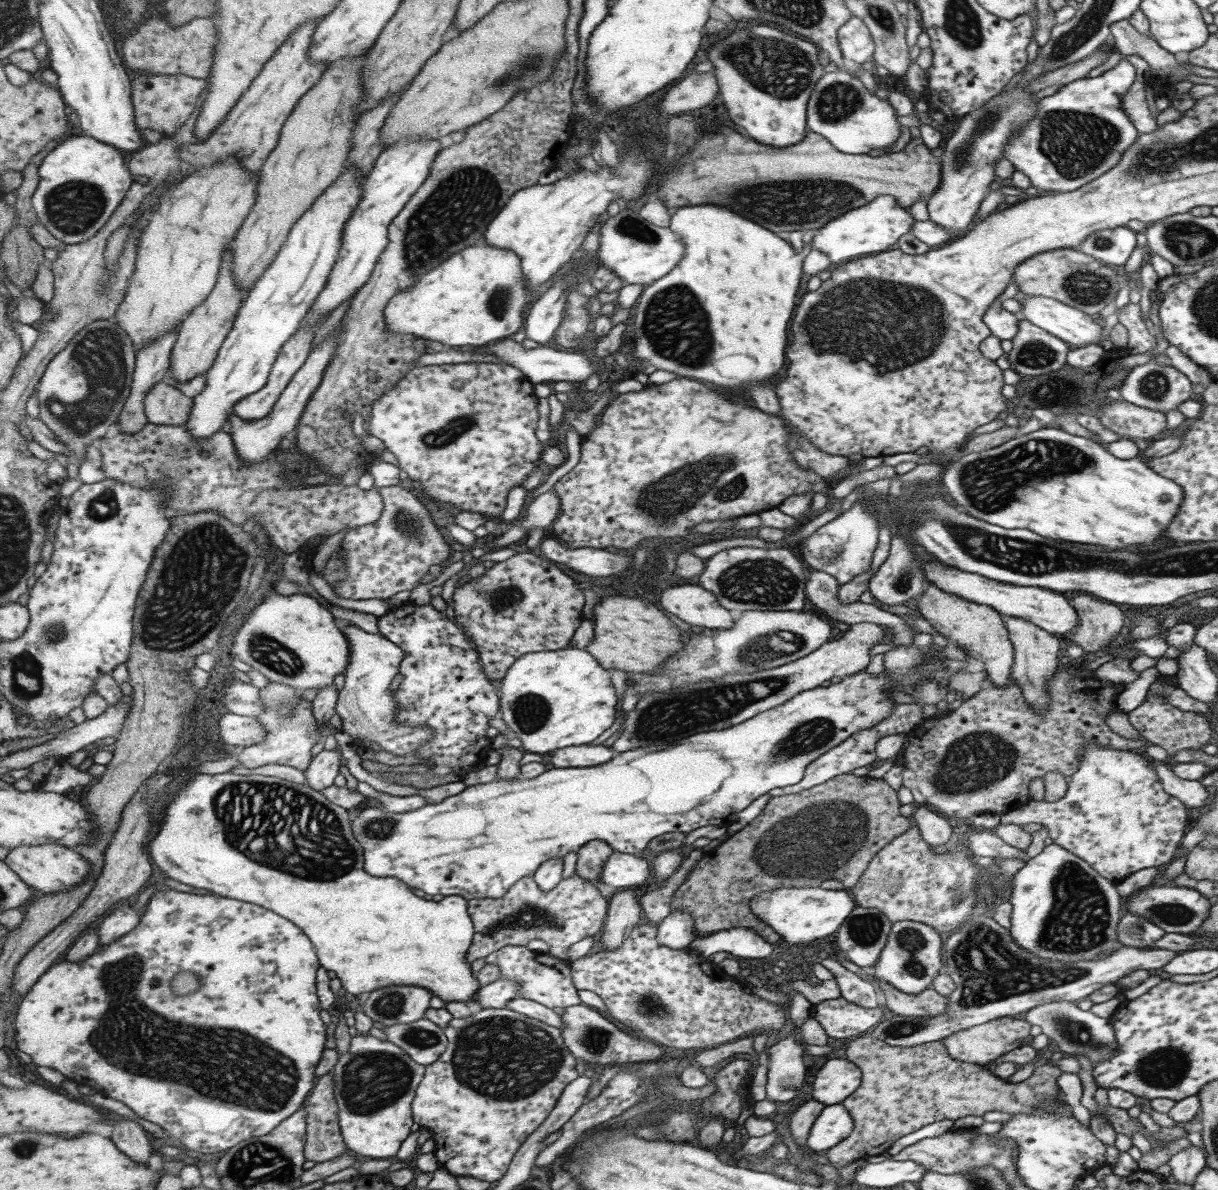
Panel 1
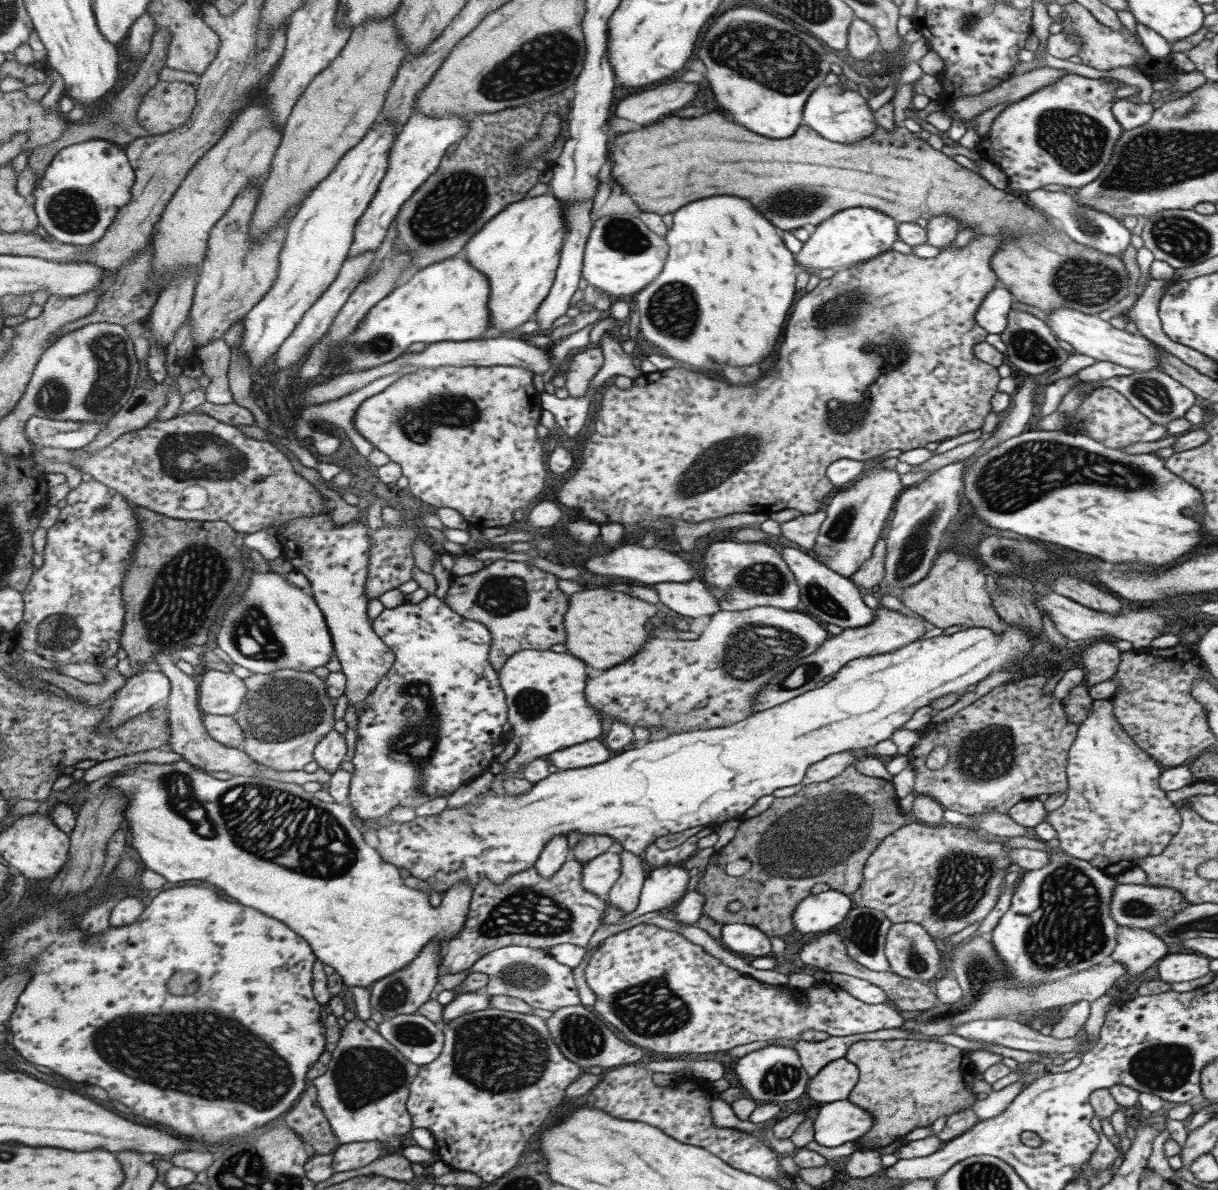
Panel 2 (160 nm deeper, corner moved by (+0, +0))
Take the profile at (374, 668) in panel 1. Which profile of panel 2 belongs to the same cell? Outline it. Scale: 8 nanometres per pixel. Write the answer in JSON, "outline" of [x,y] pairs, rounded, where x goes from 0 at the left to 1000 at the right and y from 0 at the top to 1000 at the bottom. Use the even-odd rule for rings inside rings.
{"outline":[[[273,432],[261,434],[245,434],[227,449],[233,455],[233,466],[241,477],[254,487],[254,497],[258,500],[269,520],[274,534],[275,550],[285,567],[284,585],[287,592],[300,590],[314,570],[321,565],[325,550],[307,529],[303,519],[301,488],[304,485],[305,445],[293,438],[275,442]]]}

